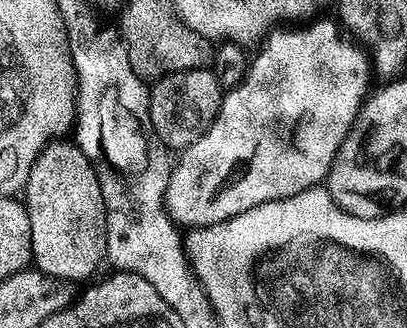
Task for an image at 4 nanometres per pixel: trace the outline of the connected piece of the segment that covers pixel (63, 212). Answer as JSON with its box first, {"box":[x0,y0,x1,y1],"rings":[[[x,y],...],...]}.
{"box":[25,140,107,284],"rings":[[[71,140],[51,142],[39,155],[27,177],[25,205],[29,212],[31,229],[31,257],[34,269],[51,278],[78,284],[82,278],[90,279],[99,265],[104,265],[107,253],[107,213],[101,196],[101,184],[93,164]]]}

